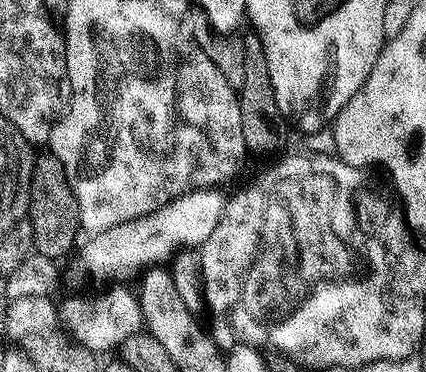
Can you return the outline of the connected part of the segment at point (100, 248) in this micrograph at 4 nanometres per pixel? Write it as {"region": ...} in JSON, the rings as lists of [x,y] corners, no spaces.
{"region":[[[213,187],[191,191],[145,217],[130,219],[113,225],[111,229],[94,232],[79,255],[84,269],[95,279],[127,281],[130,275],[137,275],[144,267],[166,264],[179,250],[202,248],[223,216],[225,195],[221,192]]]}

